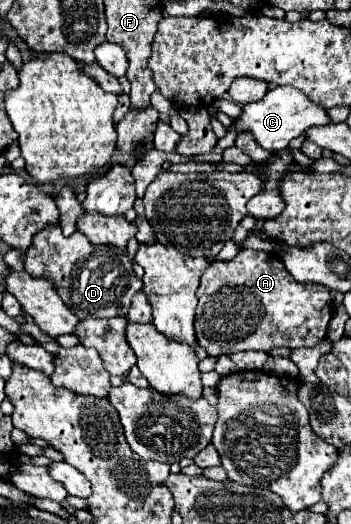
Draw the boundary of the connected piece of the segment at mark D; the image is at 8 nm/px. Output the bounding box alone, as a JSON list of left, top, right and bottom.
[25,226,143,320]

